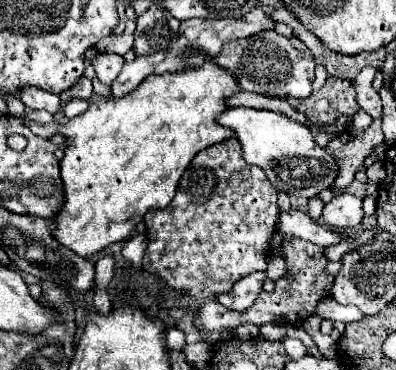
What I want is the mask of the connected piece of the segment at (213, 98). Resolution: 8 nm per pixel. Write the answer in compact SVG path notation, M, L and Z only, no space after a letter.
M208 58L198 68L166 72L162 76L148 76L136 90L120 100L96 100L84 114L68 120L66 124L38 124L24 118L24 126L28 126L34 134L60 132L66 136L66 152L60 162L66 202L60 210L60 216L56 216L56 240L66 248L72 248L76 254L88 258L114 242L126 240L150 208L166 208L172 202L178 180L192 158L200 150L234 136L232 130L216 122L216 116L230 108L226 100L238 90L240 86L236 76Z

